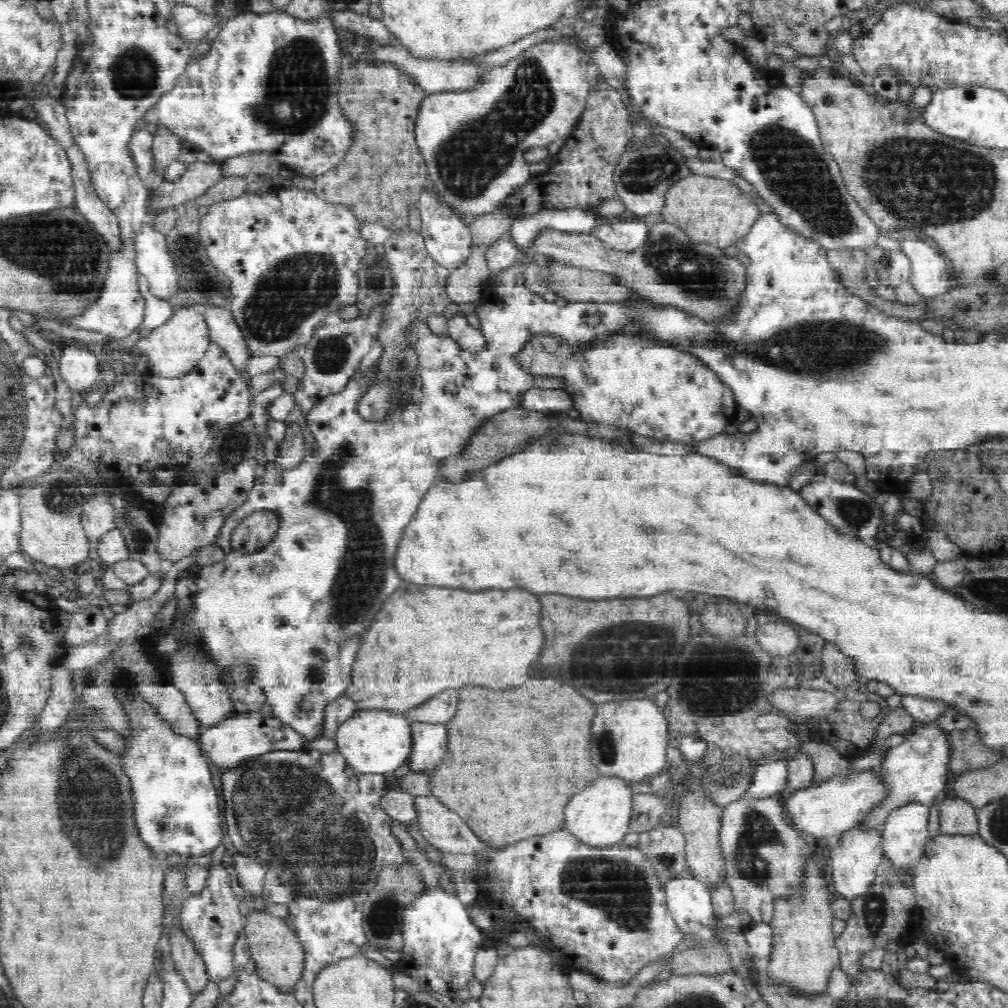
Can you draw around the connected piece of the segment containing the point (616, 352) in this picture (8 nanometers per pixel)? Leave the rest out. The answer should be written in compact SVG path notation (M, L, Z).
M618 335L617 338L618 340L610 339L608 343L590 347L573 358L569 358L569 352L566 347L562 347L562 343L554 342L554 339L536 338L522 352L521 364L530 372L539 375L554 373L556 379L564 380L565 389L574 398L573 408L586 420L622 424L642 436L658 438L658 441L668 440L692 445L732 429L738 406L730 389L722 384L714 371L672 347L648 343L646 339L626 340L626 335Z

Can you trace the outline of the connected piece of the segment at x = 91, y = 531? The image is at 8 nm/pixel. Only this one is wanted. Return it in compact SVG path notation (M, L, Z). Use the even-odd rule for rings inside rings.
M91 493L90 500L83 505L81 525L90 544L94 546L99 538L114 528L114 507Z

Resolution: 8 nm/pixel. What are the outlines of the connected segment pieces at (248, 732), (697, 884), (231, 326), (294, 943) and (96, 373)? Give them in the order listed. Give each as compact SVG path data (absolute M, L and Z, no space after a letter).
M261 712L256 714L237 714L233 719L226 720L216 726L205 727L199 736L198 743L210 760L212 768L218 772L236 771L242 764L267 752L277 750L298 750L307 746L308 739L298 732L285 726L278 718L264 718Z
M688 866L664 885L668 910L682 932L698 932L708 925L713 912L711 889Z
M206 302L198 308L208 327L209 338L225 350L239 371L245 373L250 352L229 308L211 302Z
M259 908L258 911L245 917L244 929L248 937L251 957L255 962L255 972L260 980L276 986L286 994L296 991L297 984L301 982L305 971L306 951L294 931L286 924L285 919L269 915Z
M62 344L59 370L62 378L74 391L88 391L95 388L101 378L101 368L96 356L86 346Z

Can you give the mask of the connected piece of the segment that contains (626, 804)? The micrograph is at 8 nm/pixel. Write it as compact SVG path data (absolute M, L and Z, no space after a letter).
M610 777L596 778L582 792L575 793L564 805L562 829L591 847L605 847L620 843L629 831L632 812L631 790L627 783Z

